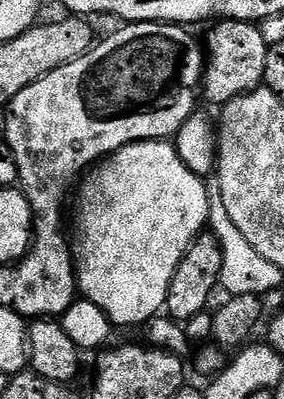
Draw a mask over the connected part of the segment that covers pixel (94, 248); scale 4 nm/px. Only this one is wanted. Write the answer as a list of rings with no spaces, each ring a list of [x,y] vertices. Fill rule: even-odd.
[[[143,141],[130,143],[126,147],[121,147],[114,154],[105,156],[81,180],[80,186],[76,191],[76,199],[77,195],[78,208],[74,211],[74,223],[72,219],[72,250],[74,252],[74,269],[78,277],[77,290],[80,292],[83,300],[94,302],[95,305],[99,306],[115,328],[138,326],[138,328],[141,328],[165,308],[166,298],[168,297],[168,285],[172,285],[172,277],[176,273],[184,253],[193,245],[195,239],[203,234],[204,228],[207,226],[210,210],[208,209],[208,193],[206,192],[204,179],[185,167],[184,161],[178,156],[173,142]]]

